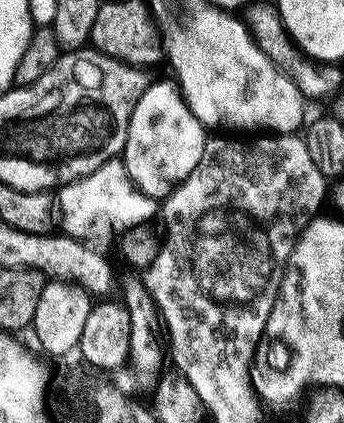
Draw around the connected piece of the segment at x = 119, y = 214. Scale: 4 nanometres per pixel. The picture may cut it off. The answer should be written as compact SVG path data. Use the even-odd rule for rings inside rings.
M116 157L105 161L85 178L72 183L64 183L57 191L57 209L61 214L61 227L72 239L86 240L91 226L99 218L108 219L118 229L126 229L133 225L151 223L157 215L157 203L154 198L139 191L126 171L122 158Z

